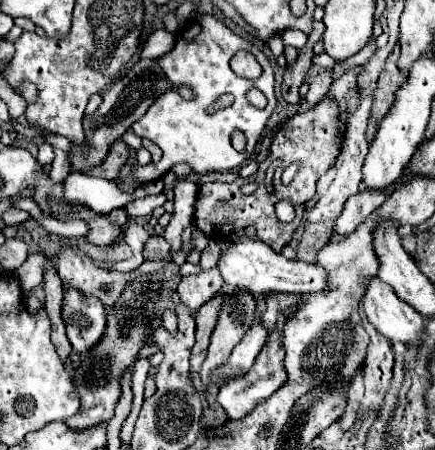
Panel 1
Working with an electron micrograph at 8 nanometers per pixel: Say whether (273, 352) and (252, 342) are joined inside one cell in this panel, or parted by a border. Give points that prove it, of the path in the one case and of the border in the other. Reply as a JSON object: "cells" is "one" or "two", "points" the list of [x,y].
{"cells":"two","points":[[225,381],[243,376],[251,370],[255,359],[266,345],[268,334]]}

